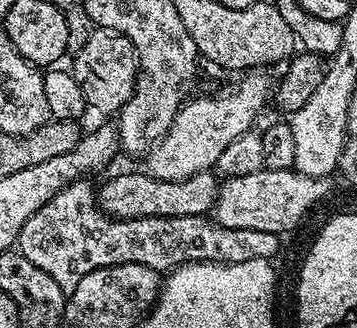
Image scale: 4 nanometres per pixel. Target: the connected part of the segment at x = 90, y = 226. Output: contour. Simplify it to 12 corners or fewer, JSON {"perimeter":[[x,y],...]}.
{"perimeter":[[86,178],[21,229],[64,293],[85,273],[274,260],[280,236],[201,215],[113,219]]}

